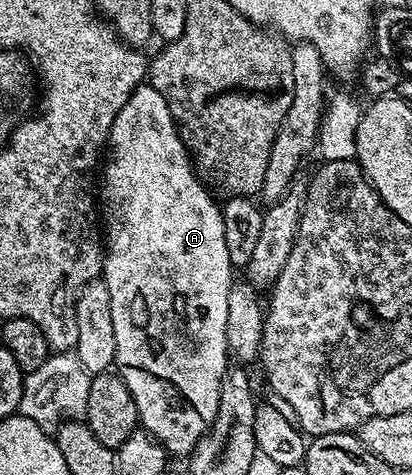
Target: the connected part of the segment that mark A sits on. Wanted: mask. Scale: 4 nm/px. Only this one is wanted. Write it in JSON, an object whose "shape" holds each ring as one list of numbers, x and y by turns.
{"shape":[[151,84,138,85,127,99,127,103,123,103,123,107,115,115,115,123,109,132,107,156,99,173,99,213,103,218,105,250,105,262,101,272,107,291,111,295,111,323,115,327,115,372,123,379,123,383,127,383,131,399,135,399,140,428,151,434,169,455,192,453,199,439,211,427,215,411,219,411,219,383,223,383,223,375,231,361,227,347,227,295,235,284,235,266,227,259,227,243,223,240,222,206,216,205,213,200,214,194,201,182,189,152,181,142,181,131,176,119,171,115,171,107,167,107,167,99,163,99,163,95,159,95,159,91,155,91]]}

